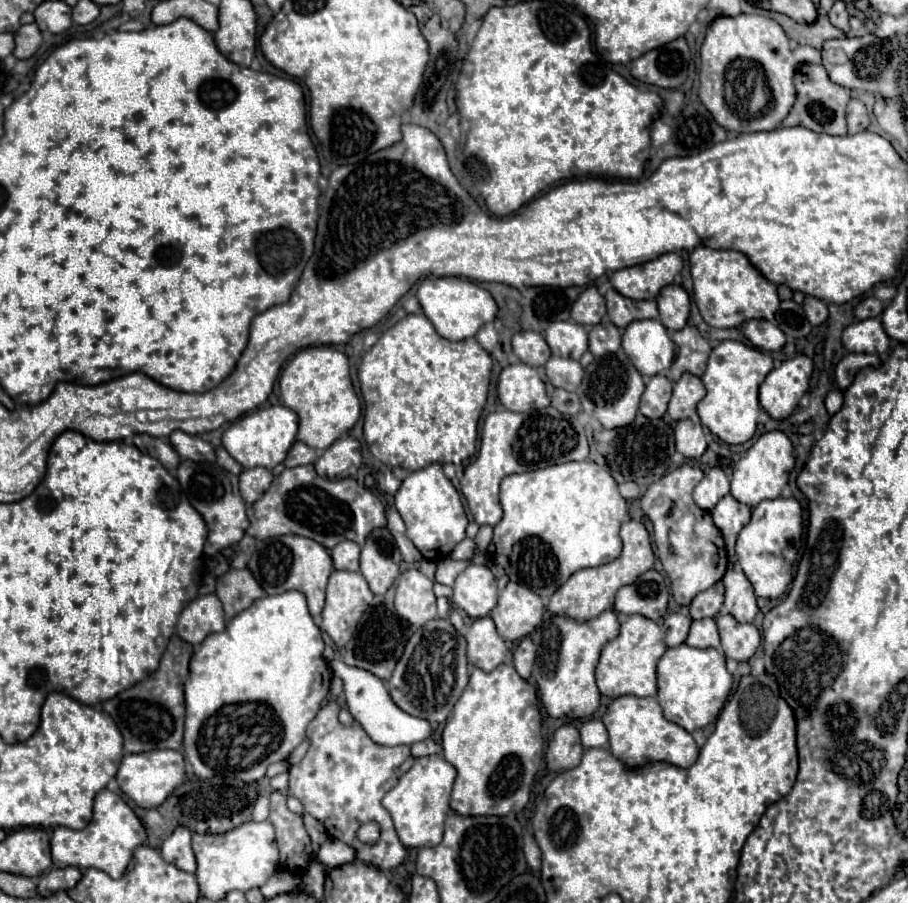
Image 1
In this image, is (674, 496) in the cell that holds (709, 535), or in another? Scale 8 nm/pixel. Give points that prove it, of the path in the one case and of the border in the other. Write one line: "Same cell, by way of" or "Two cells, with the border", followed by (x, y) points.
Same cell, by way of (697, 516)

